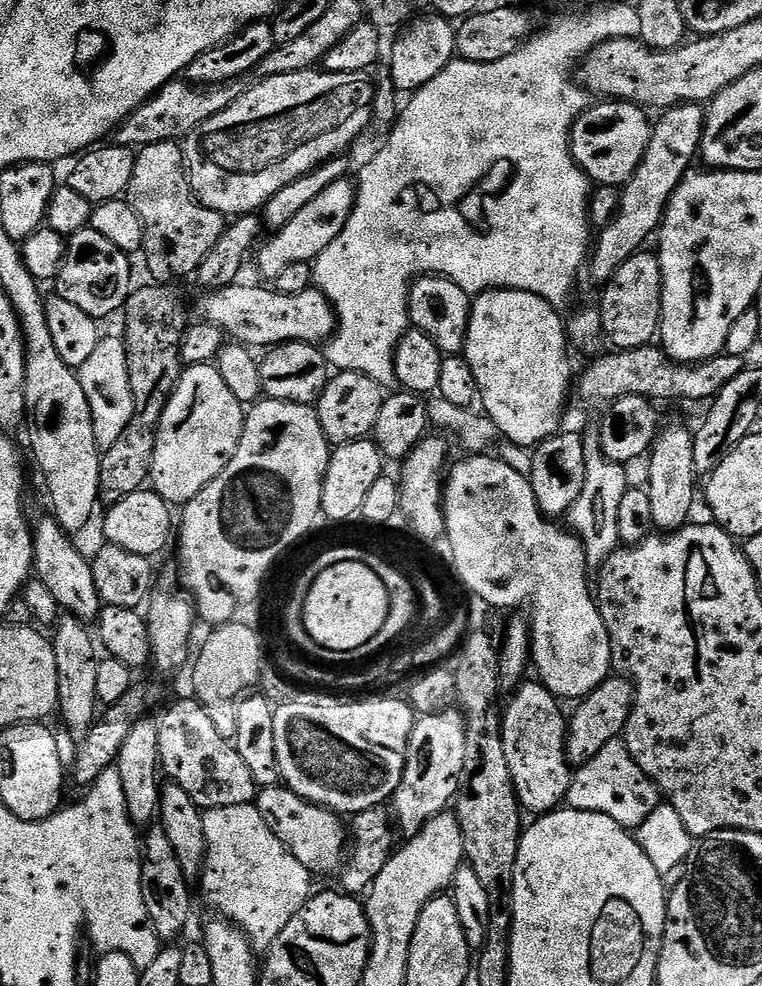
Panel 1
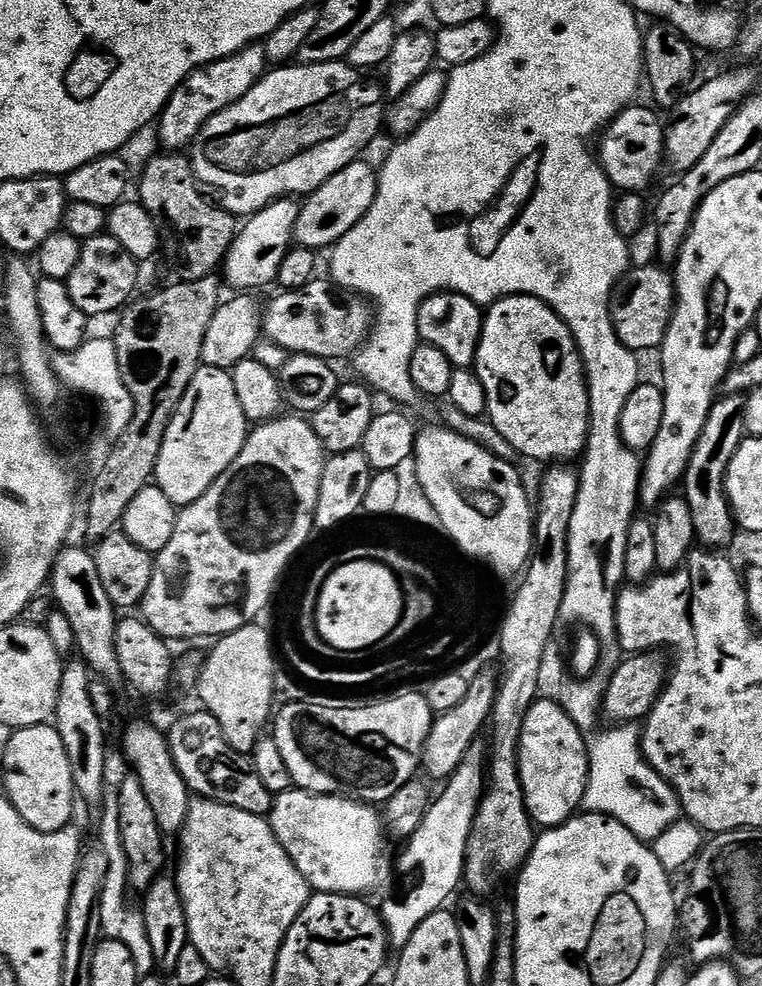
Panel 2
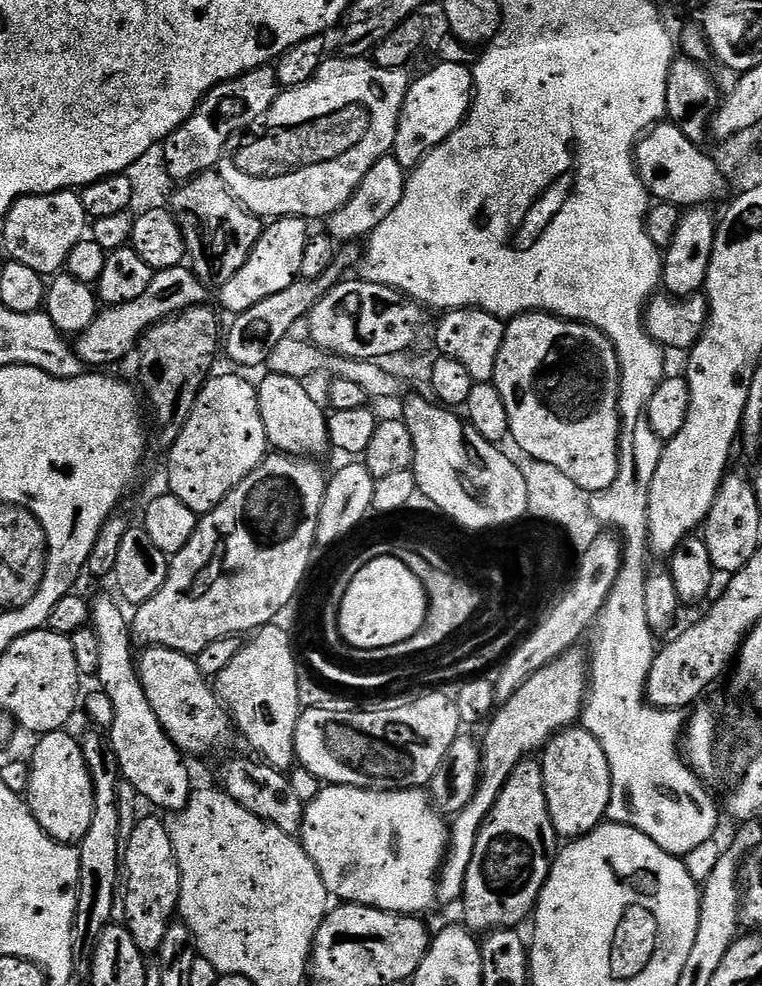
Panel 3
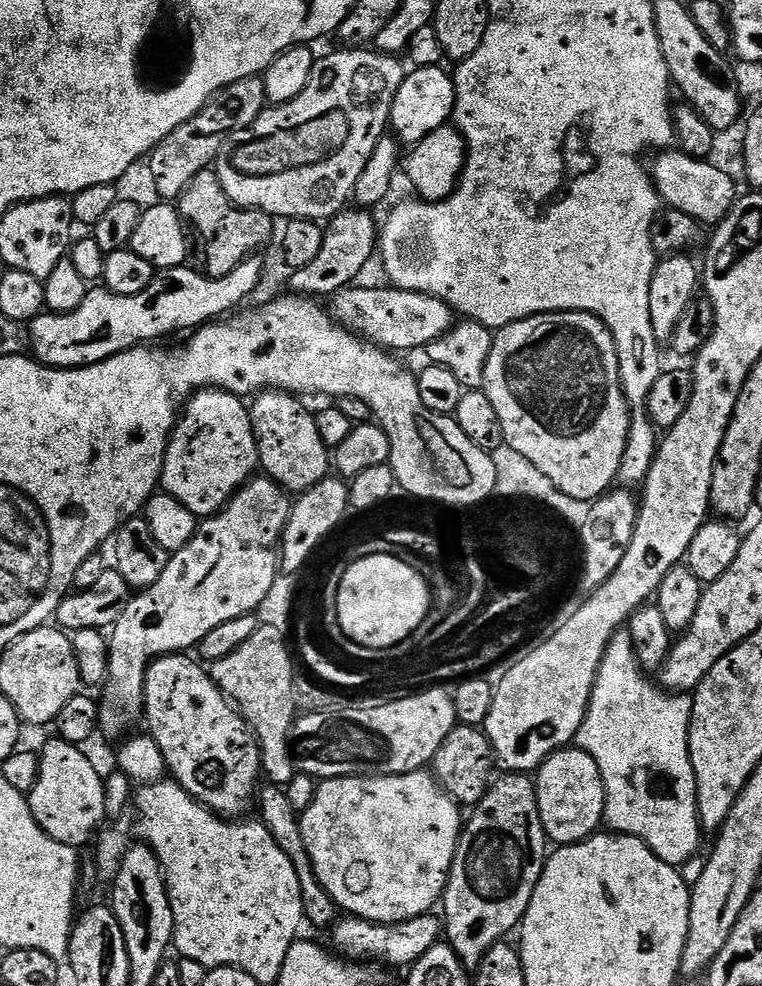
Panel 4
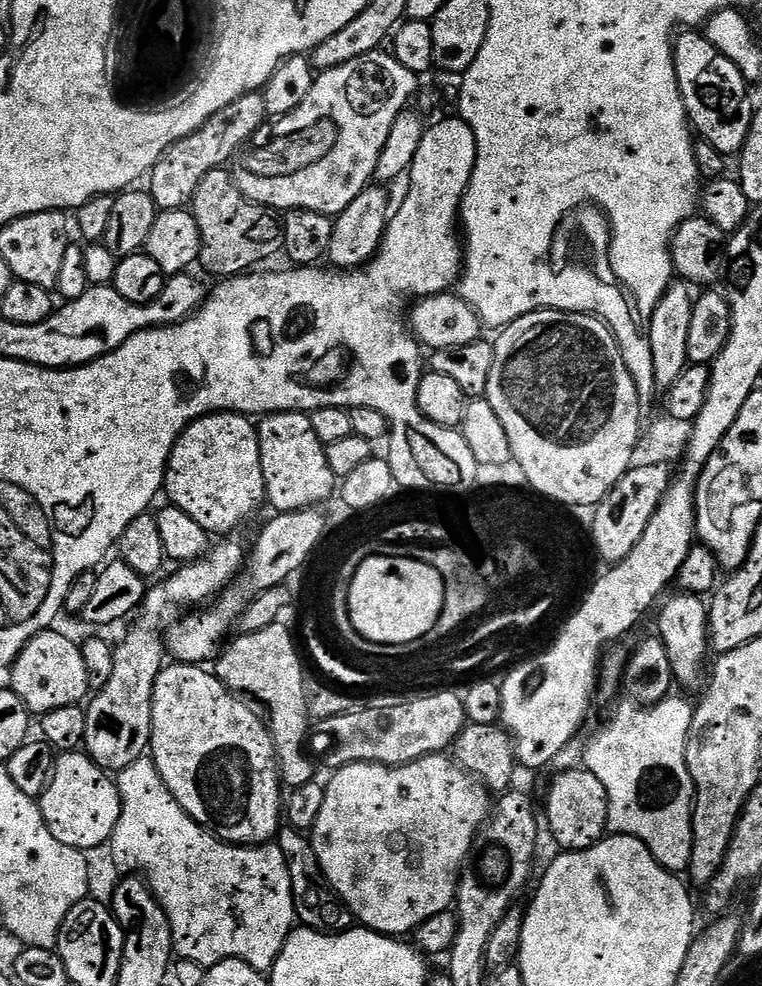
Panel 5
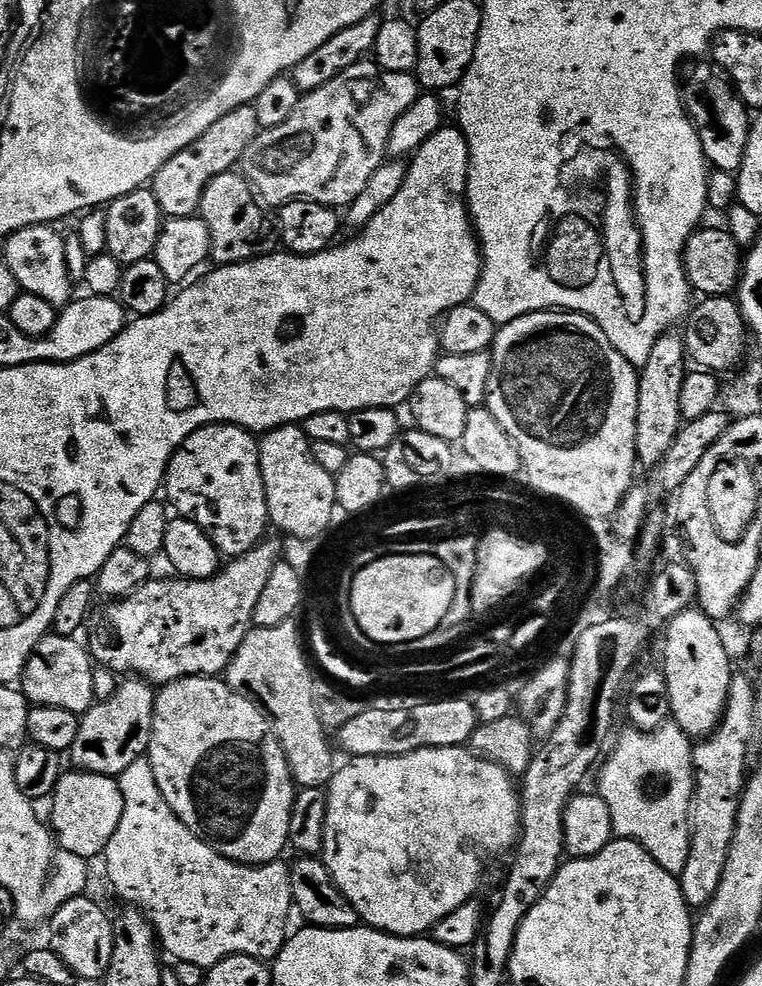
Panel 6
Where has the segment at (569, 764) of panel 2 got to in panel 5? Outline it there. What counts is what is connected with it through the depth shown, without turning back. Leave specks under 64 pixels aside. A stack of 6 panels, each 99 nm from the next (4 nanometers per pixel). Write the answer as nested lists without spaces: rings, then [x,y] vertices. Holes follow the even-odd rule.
[[[568,768],[553,778],[548,788],[548,828],[557,849],[566,852],[581,852],[604,839],[609,831],[608,795],[602,782],[587,768]]]

